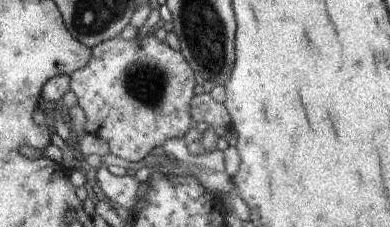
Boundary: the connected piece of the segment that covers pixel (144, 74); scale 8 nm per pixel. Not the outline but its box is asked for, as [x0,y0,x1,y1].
[70,33,195,163]

